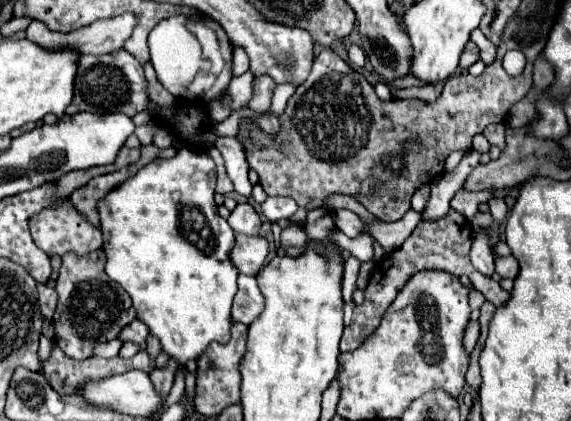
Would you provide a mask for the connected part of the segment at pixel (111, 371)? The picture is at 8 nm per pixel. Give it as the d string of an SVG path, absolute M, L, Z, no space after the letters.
M56 346L52 356L44 362L42 370L44 370L44 376L48 380L48 384L58 392L58 394L76 394L78 388L82 388L82 384L86 382L94 382L94 380L104 380L104 378L110 378L110 376L116 376L116 374L122 374L122 372L128 372L128 370L144 370L144 372L152 372L156 368L156 362L150 360L148 352L146 350L140 350L136 356L132 358L90 358L90 360L70 360L68 356L62 356L62 350Z

